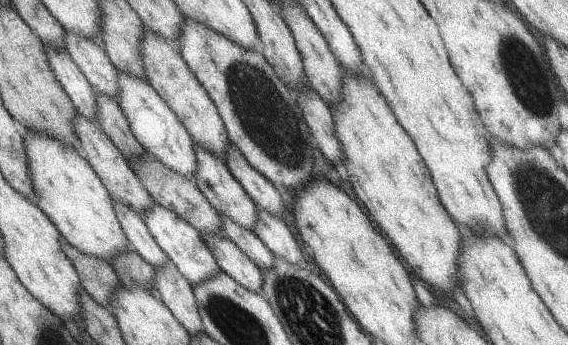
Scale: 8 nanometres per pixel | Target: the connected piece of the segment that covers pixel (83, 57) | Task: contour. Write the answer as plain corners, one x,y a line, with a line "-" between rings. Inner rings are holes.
66,31
65,36
65,49
67,53
72,57
72,60
76,63
76,66
80,69
80,72
88,79
88,82
92,85
93,91
98,94
102,93
110,98
115,98
118,103
117,96
117,68
111,63
108,58
104,47
96,39
89,39
82,35
75,35
73,32

